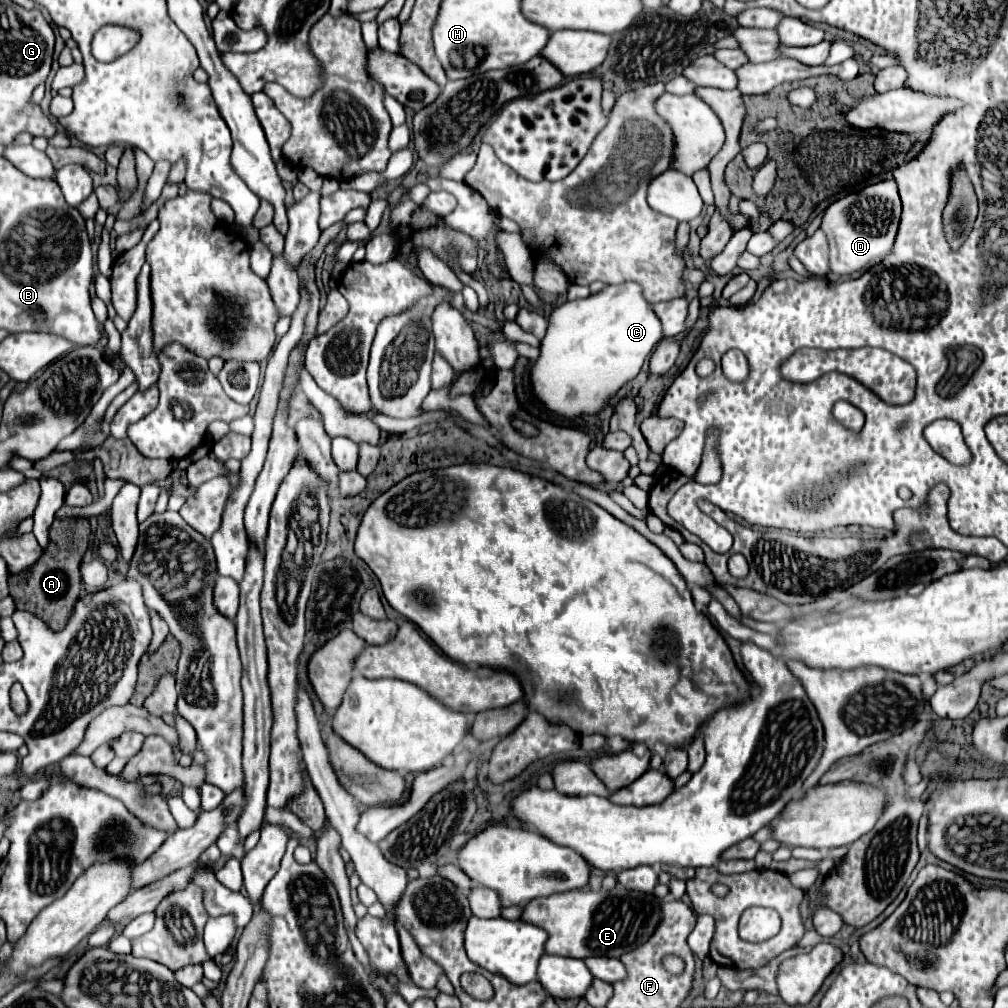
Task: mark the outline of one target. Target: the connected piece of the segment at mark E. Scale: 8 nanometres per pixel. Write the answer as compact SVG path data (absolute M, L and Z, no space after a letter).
M616 885L612 891L588 891L576 889L570 893L558 893L550 897L538 897L528 901L520 915L522 921L542 927L548 933L544 943L546 953L562 957L620 957L630 949L646 943L650 933L660 921L660 901L654 895L622 889Z

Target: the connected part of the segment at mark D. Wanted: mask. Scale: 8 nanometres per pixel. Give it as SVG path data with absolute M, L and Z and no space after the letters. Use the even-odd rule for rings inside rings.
M884 179L874 185L850 193L824 209L820 229L830 243L830 273L852 275L874 267L892 249L900 221L900 197L894 179Z

